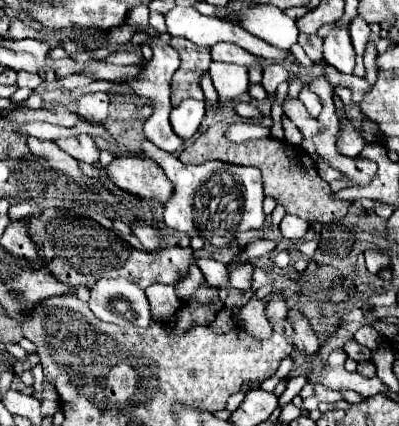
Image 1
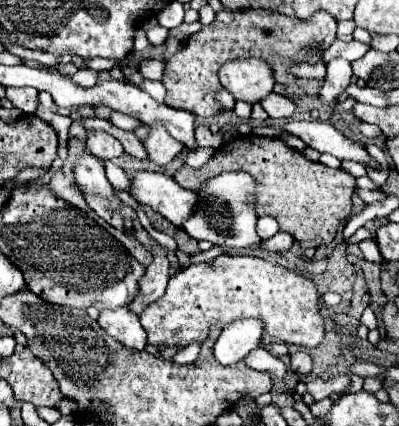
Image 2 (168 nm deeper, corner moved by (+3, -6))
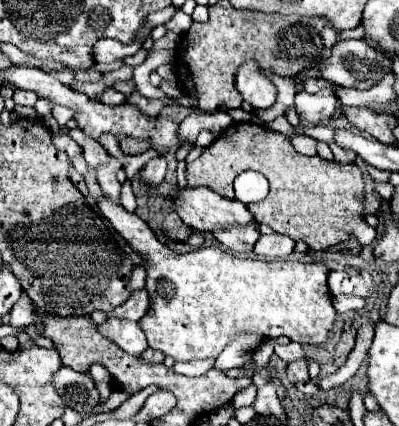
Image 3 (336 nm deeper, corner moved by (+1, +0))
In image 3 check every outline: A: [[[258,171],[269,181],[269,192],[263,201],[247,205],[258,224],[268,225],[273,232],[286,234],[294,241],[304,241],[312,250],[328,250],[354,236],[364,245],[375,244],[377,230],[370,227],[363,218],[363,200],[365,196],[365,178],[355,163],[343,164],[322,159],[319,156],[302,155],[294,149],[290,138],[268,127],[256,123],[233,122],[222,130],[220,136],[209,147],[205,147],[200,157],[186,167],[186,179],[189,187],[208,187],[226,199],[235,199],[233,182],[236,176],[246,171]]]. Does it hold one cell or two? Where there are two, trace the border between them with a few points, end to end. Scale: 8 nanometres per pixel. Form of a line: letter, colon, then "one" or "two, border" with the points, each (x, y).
A: one

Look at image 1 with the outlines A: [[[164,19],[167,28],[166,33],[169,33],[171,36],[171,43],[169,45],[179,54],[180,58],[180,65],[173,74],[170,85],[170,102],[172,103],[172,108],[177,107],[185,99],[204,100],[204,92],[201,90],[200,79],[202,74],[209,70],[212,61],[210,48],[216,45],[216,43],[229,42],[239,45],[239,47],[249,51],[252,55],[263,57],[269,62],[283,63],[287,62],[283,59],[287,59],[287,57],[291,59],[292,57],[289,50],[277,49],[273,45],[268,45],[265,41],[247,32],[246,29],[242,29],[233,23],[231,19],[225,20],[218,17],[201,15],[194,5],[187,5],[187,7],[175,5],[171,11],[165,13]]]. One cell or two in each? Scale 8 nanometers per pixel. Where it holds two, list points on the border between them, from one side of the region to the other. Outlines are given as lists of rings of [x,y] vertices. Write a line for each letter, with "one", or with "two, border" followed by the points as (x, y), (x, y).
A: two, border (171, 37), (182, 36), (209, 48)

